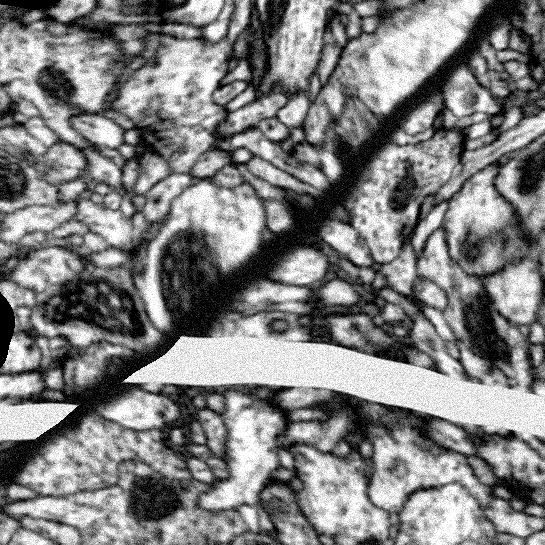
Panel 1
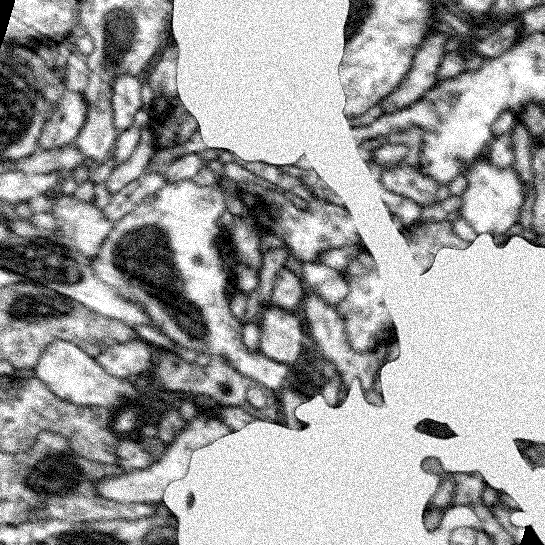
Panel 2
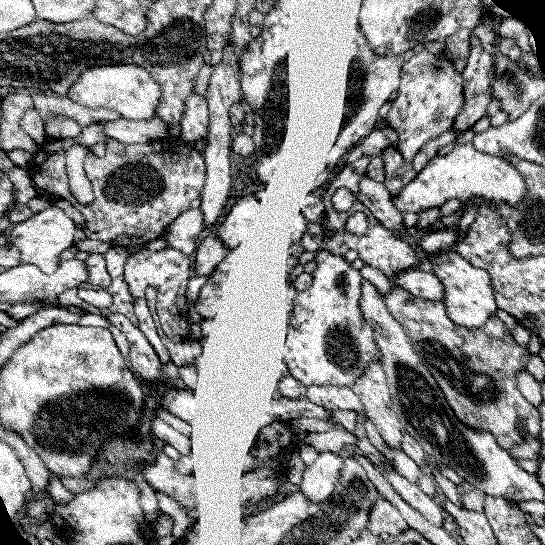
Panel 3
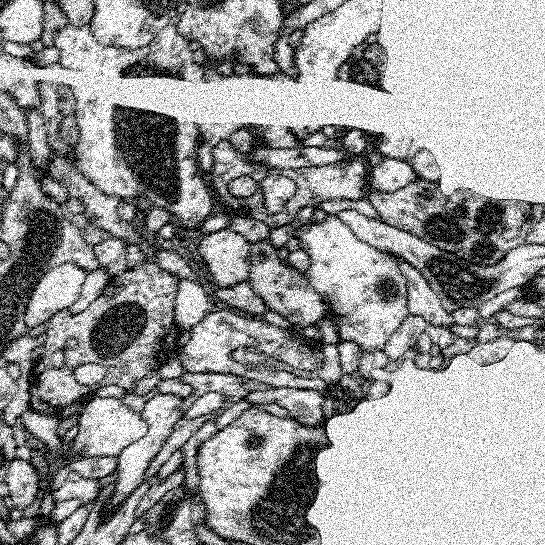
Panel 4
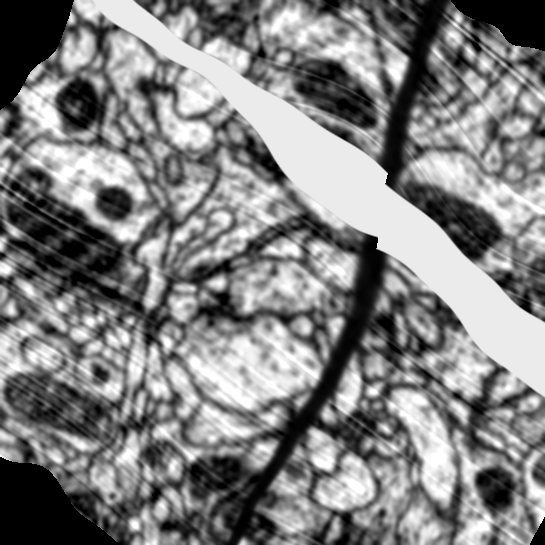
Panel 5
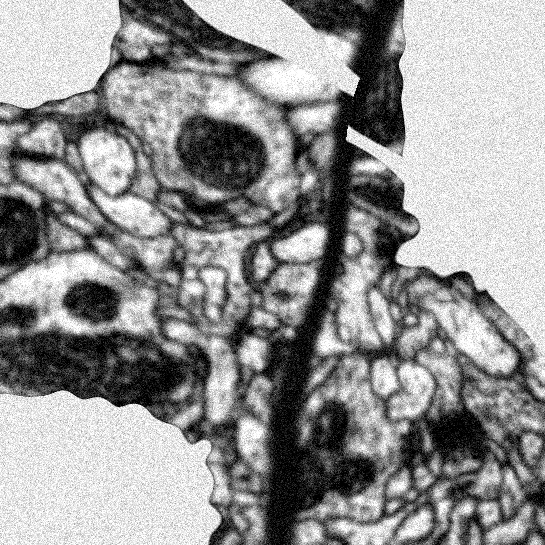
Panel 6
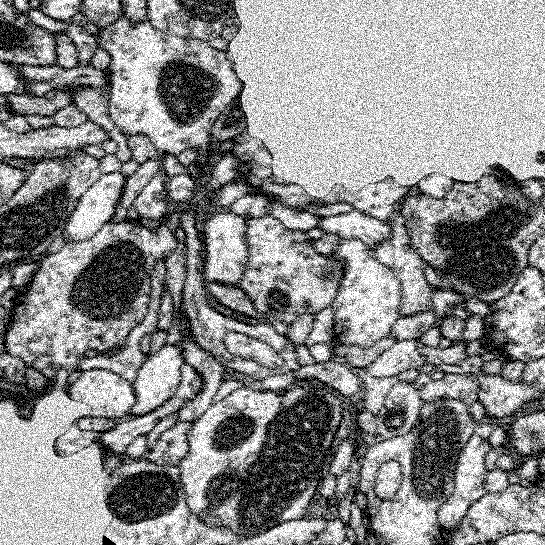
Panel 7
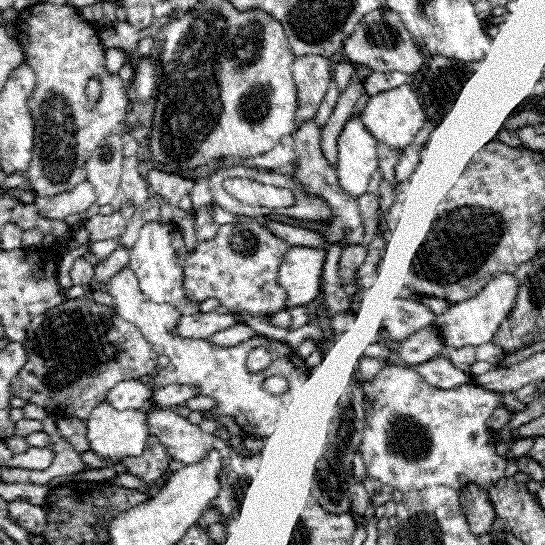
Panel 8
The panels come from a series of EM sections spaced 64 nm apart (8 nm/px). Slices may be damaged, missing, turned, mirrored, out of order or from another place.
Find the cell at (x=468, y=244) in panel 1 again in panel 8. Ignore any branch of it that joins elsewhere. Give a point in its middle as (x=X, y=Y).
(x=474, y=323)

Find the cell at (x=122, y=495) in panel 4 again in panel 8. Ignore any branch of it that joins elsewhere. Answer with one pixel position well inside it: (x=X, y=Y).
(x=358, y=159)

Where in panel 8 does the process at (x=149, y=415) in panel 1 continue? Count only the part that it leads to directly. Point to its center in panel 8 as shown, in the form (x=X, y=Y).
(x=117, y=434)

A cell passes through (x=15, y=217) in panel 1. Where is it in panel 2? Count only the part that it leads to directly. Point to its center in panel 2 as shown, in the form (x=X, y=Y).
(x=10, y=187)

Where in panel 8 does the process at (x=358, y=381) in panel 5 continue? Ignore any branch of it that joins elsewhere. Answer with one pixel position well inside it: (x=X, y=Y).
(x=173, y=395)

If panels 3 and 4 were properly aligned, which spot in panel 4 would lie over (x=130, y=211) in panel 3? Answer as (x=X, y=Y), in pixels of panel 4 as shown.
(x=137, y=343)

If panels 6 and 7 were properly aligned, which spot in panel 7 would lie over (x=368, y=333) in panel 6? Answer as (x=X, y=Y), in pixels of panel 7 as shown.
(x=387, y=185)

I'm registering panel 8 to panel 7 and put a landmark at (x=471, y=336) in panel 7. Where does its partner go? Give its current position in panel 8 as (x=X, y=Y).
(x=61, y=265)

